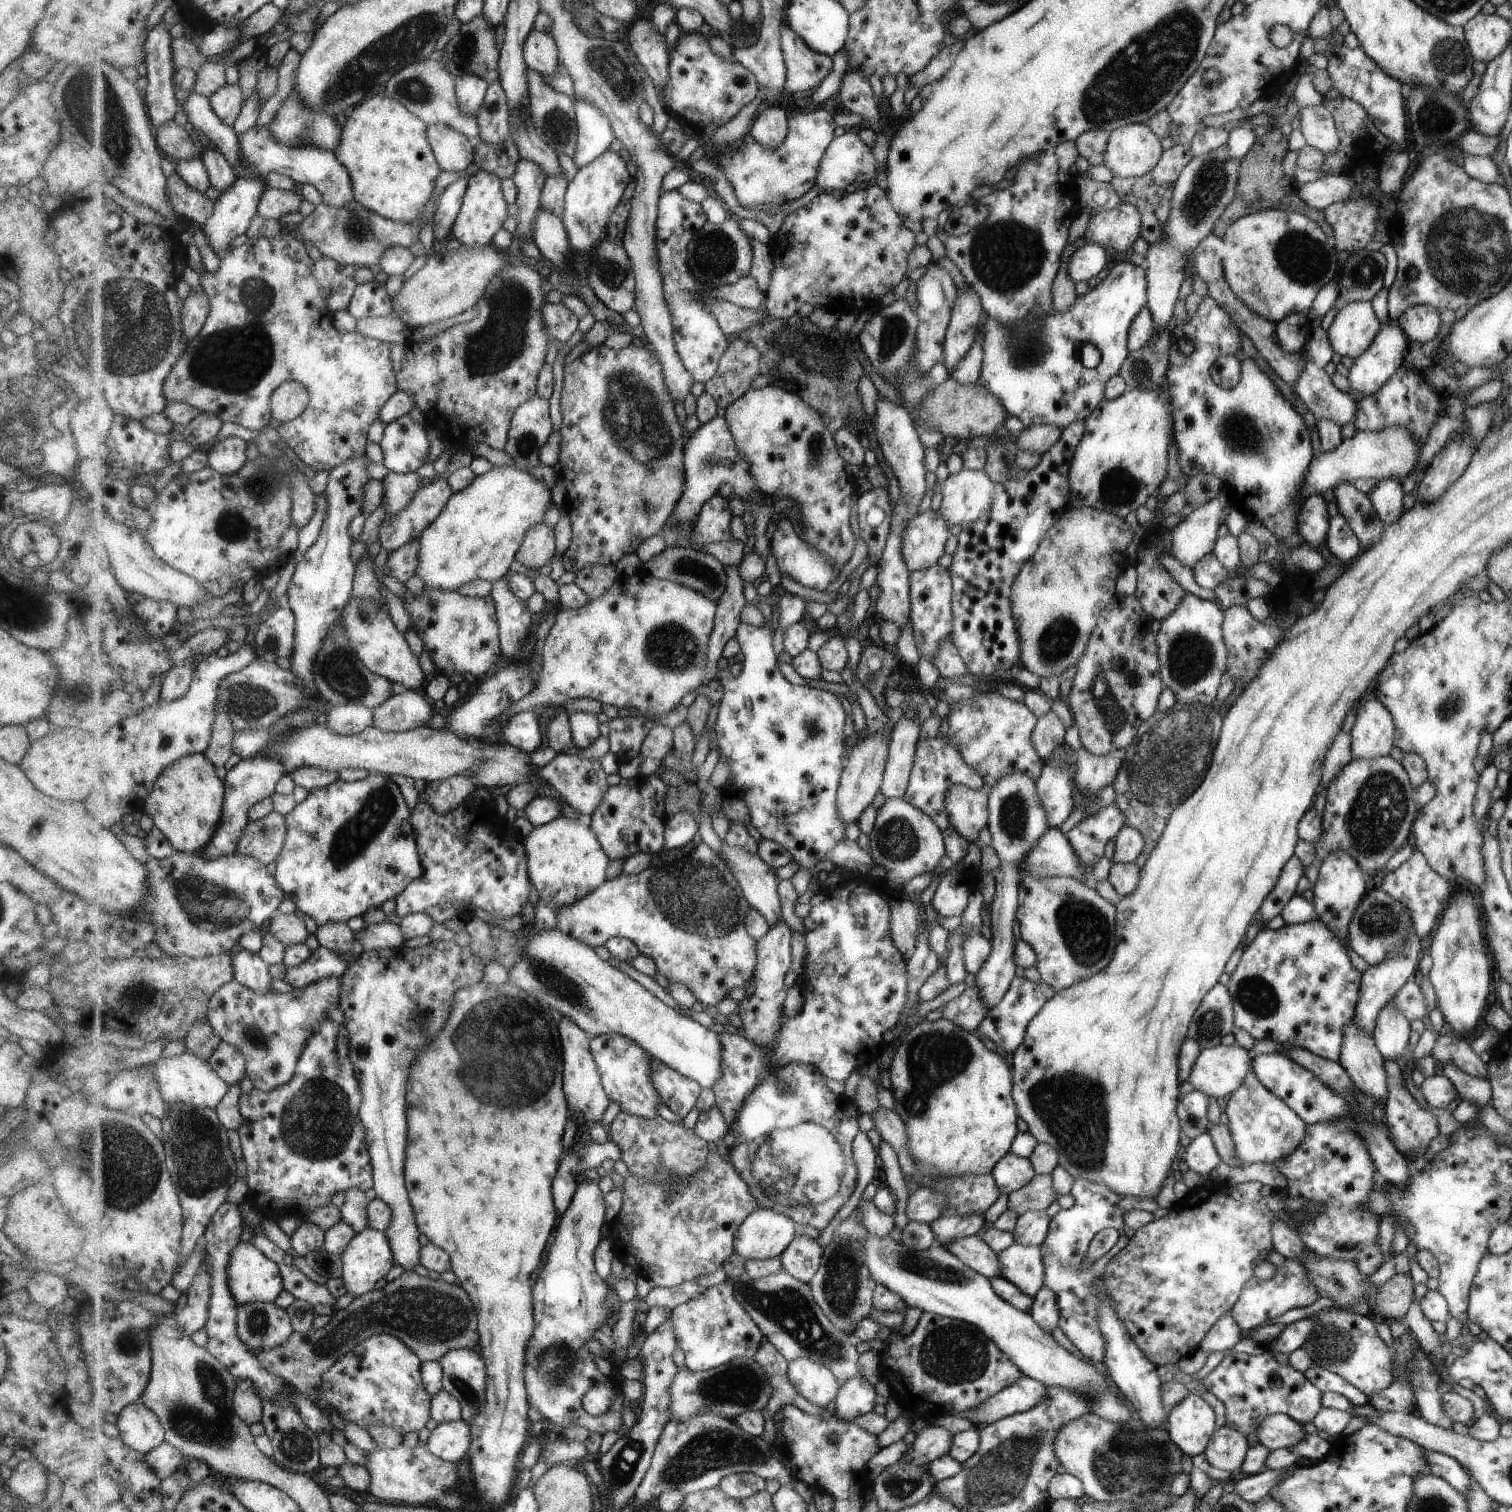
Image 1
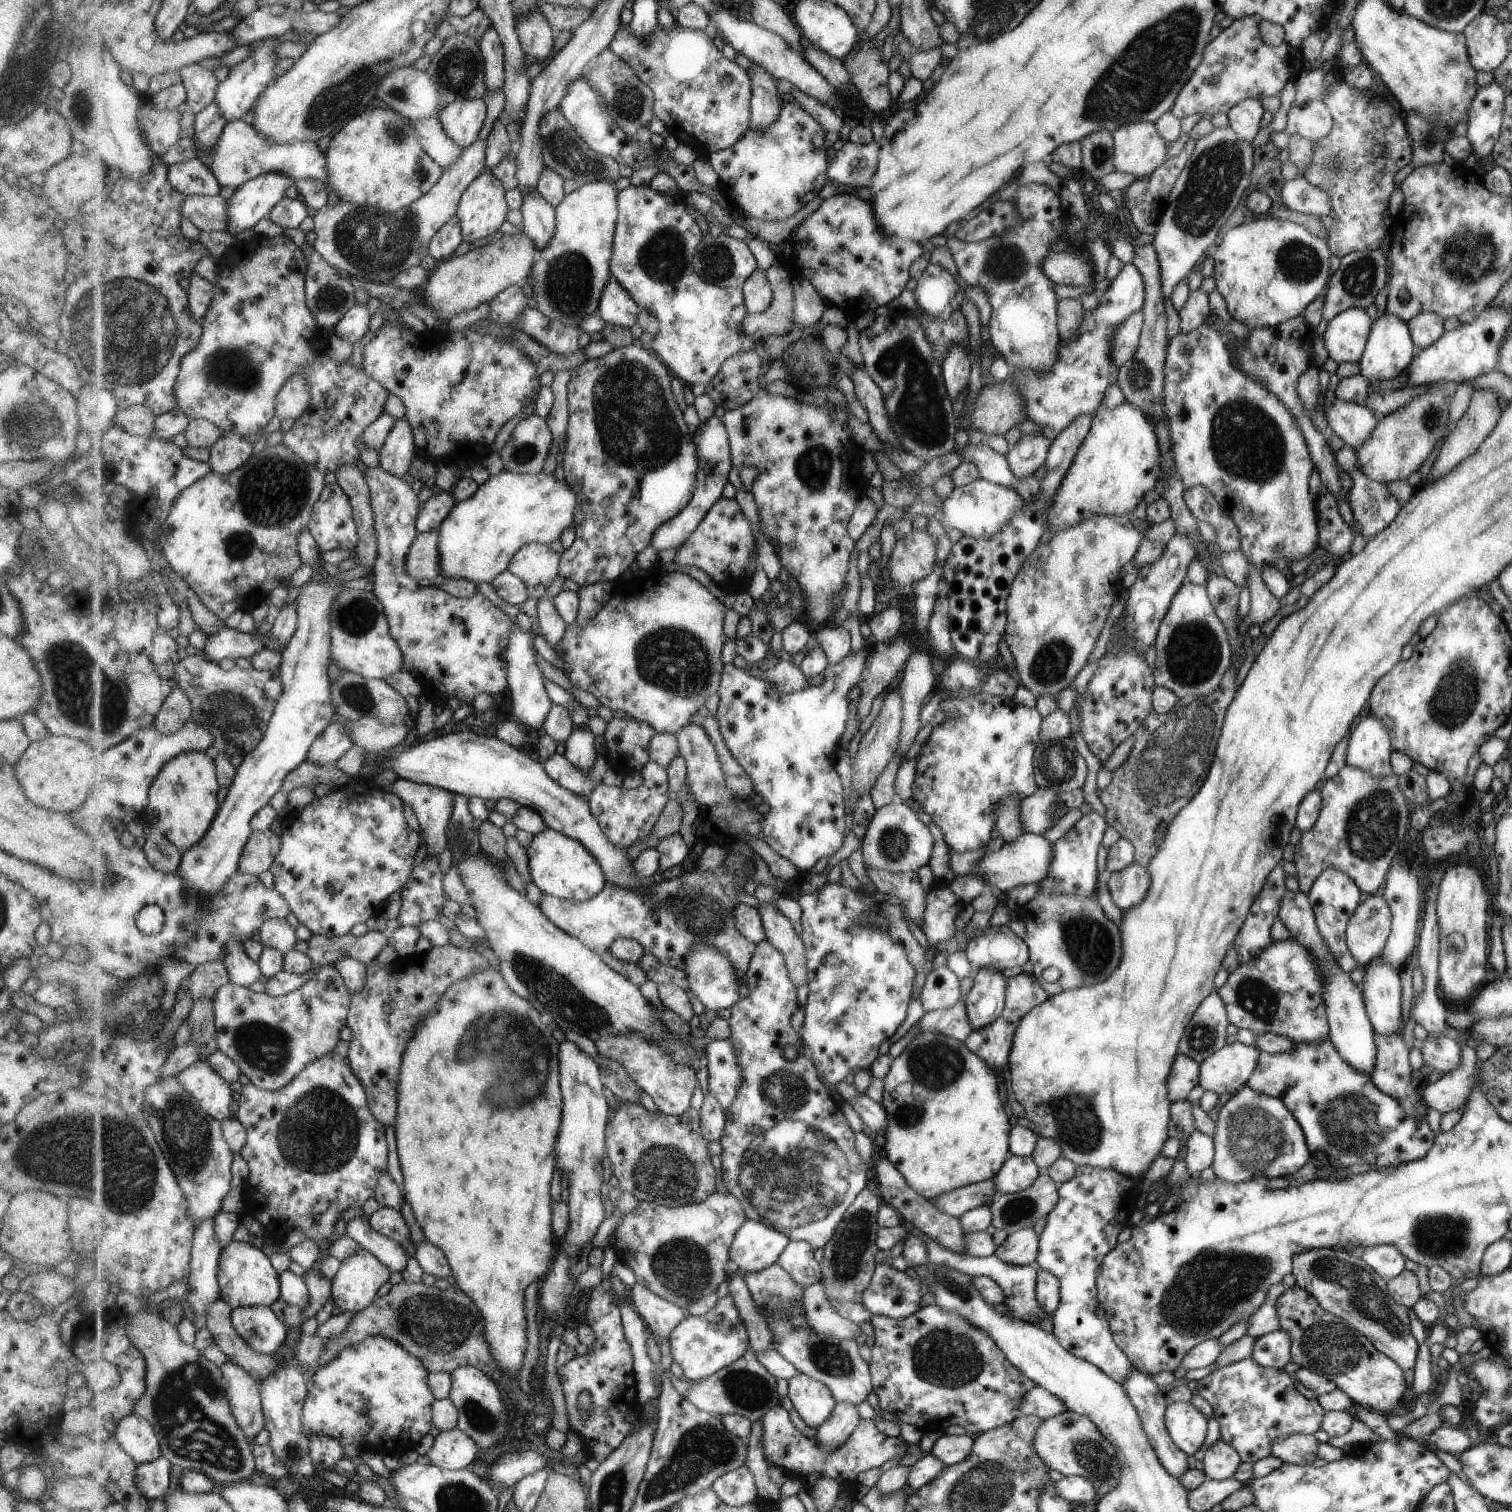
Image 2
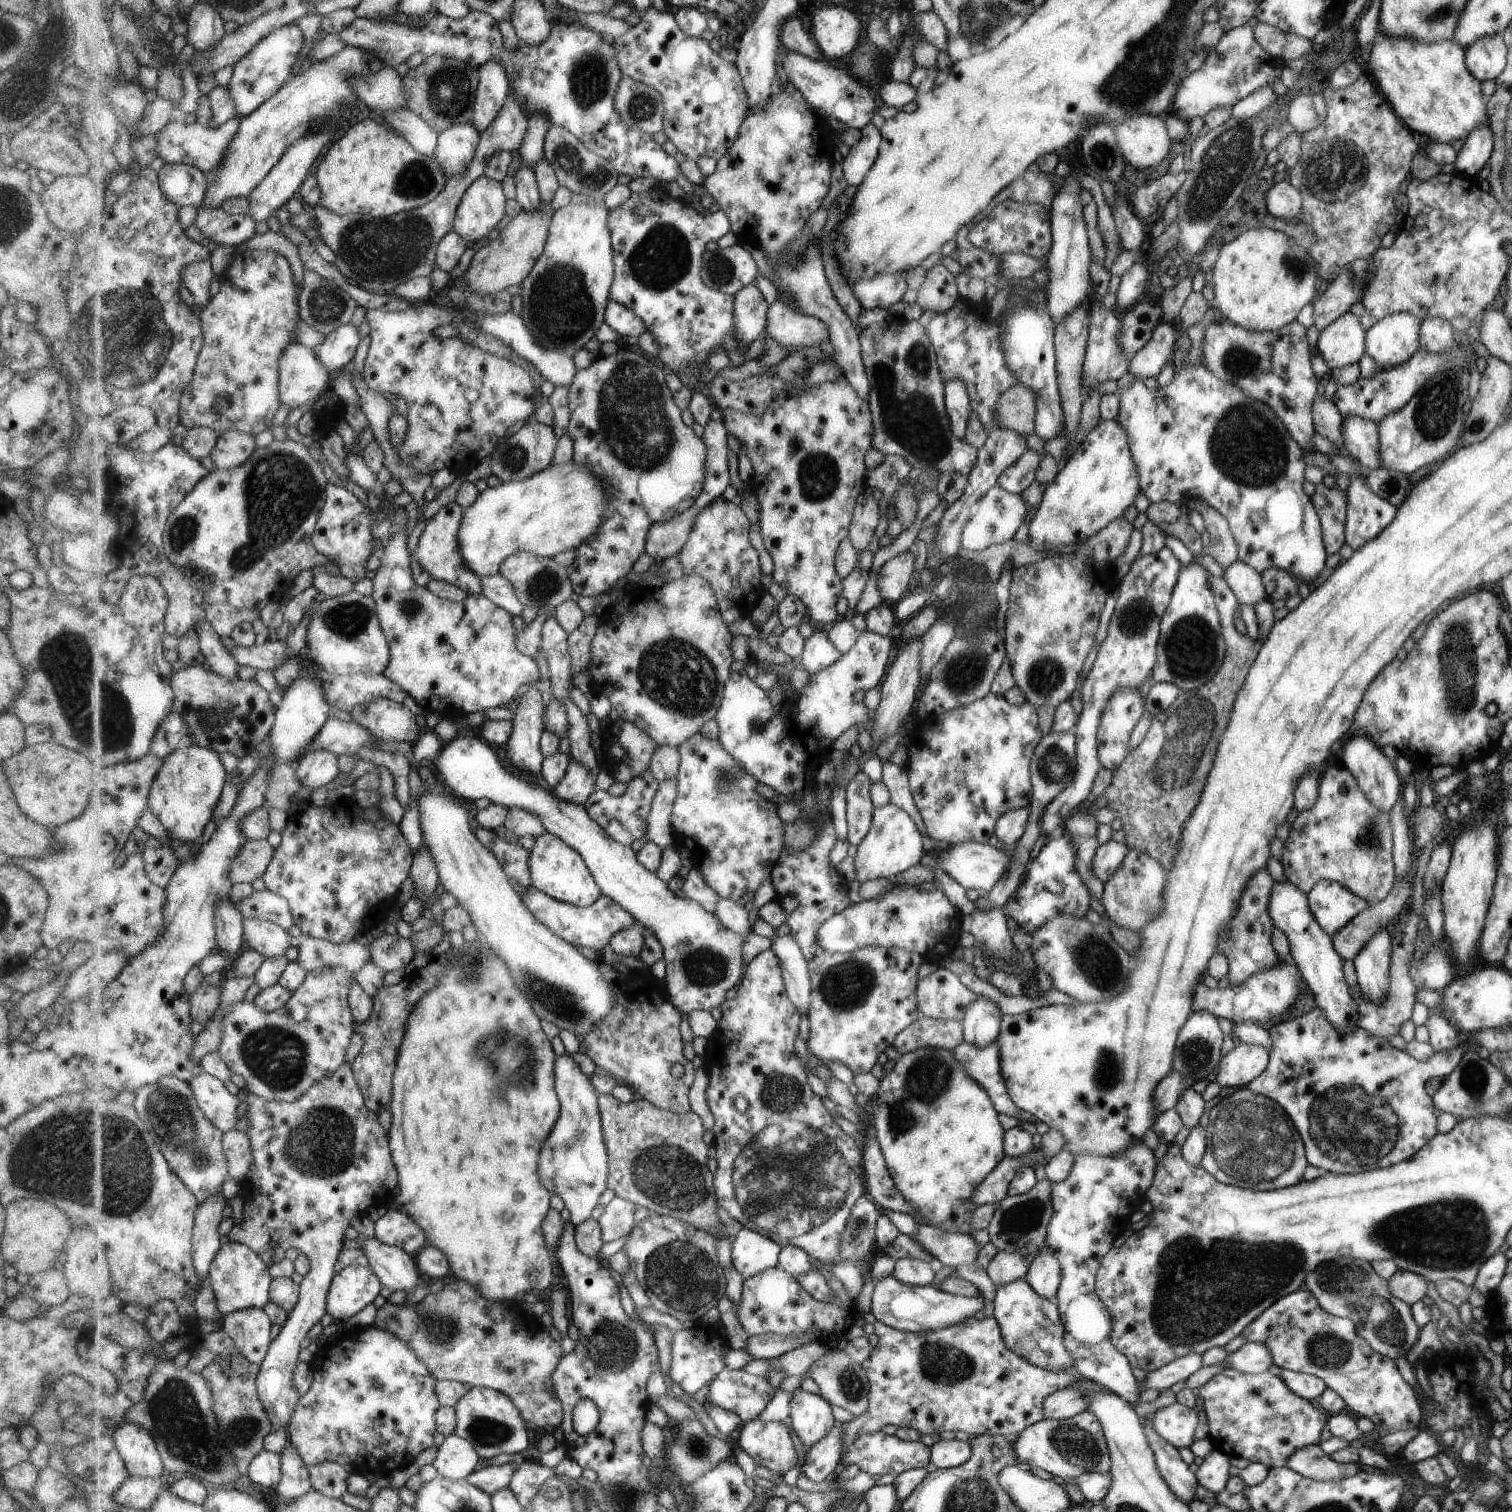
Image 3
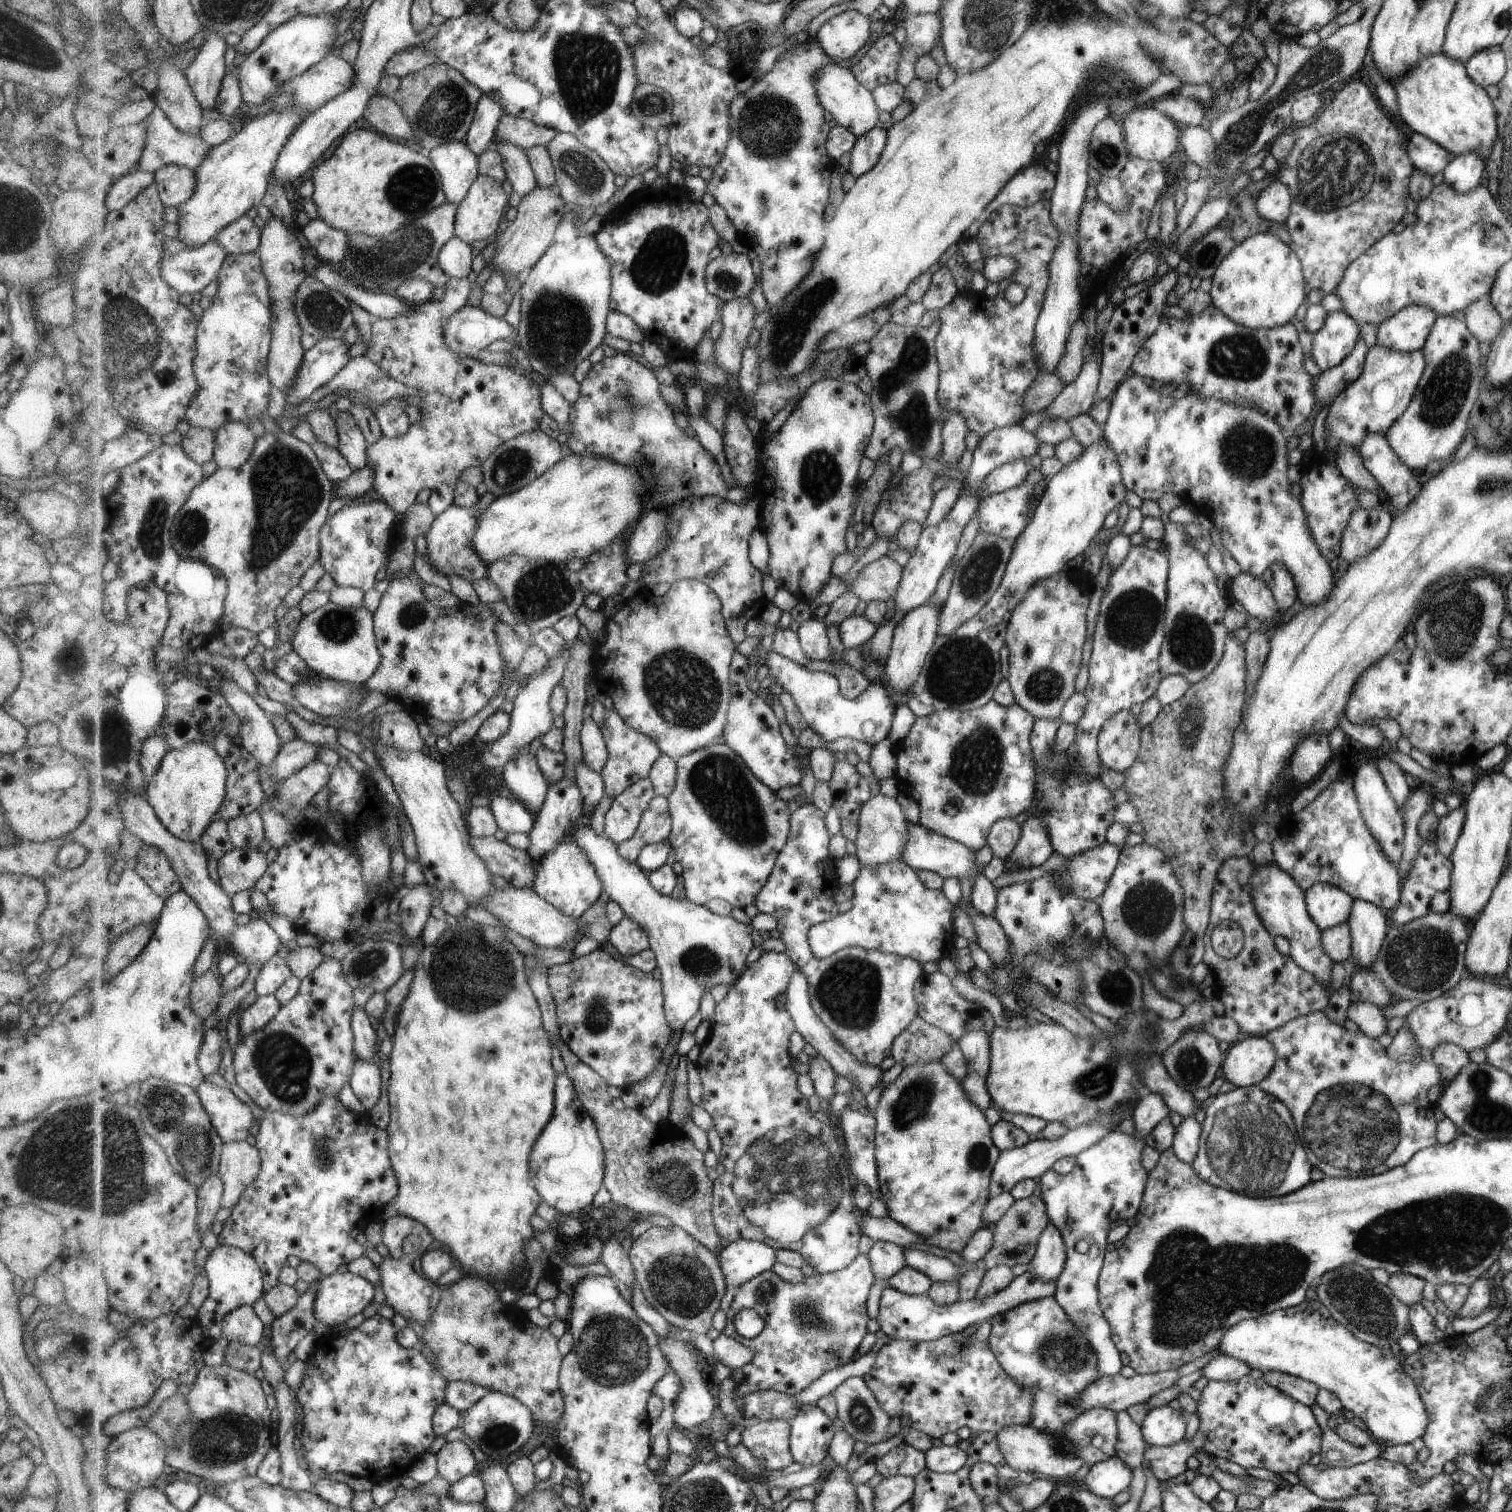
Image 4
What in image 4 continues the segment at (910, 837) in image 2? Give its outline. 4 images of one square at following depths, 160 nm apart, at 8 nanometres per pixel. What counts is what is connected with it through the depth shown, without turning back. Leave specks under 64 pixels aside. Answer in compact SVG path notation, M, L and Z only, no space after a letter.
M883 792L872 796L863 806L860 814L860 836L855 842L856 853L863 866L884 865L901 861L907 848L908 824L897 804L897 797Z

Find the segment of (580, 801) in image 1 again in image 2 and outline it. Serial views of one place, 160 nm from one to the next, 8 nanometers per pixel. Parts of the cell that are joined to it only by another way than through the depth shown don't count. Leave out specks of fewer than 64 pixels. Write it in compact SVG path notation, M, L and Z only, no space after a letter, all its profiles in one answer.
M555 754L545 762L545 769L547 774L564 788L582 797L588 797L597 786L603 784L602 778L609 770L609 760L598 755L595 767L587 774L585 770L574 766L565 754Z

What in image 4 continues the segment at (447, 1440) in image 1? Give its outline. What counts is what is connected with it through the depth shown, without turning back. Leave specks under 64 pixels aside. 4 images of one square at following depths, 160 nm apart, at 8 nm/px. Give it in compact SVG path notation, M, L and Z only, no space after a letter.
M447 1442L437 1452L437 1456L439 1475L450 1484L460 1481L480 1468L473 1450L465 1442Z

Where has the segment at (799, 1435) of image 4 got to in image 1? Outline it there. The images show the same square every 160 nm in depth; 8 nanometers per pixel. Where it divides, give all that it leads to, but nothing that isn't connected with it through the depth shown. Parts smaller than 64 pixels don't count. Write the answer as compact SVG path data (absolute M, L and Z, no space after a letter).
M811 1356L793 1360L789 1366L789 1378L803 1398L819 1406L829 1406L840 1393L841 1382L837 1380L837 1374Z

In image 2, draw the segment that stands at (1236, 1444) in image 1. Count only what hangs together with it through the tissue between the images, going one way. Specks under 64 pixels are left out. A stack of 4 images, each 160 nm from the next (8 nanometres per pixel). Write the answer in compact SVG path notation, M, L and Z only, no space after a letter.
M1217 1438L1211 1446L1207 1446L1202 1460L1203 1472L1211 1480L1230 1478L1241 1463L1240 1455L1233 1446Z

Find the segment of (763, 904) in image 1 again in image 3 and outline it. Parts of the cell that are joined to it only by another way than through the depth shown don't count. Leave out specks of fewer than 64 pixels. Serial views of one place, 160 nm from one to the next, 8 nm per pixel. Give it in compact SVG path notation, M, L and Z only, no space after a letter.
M774 930L771 937L772 949L780 958L784 967L784 982L788 988L789 997L796 1004L801 1014L808 1014L811 1008L811 994L813 982L809 962L799 946L799 942L793 940L790 933L778 935Z

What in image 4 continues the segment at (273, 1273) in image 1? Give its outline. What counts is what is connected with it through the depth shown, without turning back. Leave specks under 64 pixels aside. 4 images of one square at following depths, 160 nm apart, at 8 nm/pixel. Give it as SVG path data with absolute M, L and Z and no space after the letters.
M218 1245L207 1256L204 1264L207 1276L210 1278L210 1293L203 1306L199 1306L196 1317L205 1335L217 1341L221 1336L221 1326L224 1316L243 1305L253 1305L264 1296L264 1272L260 1264L246 1250L229 1245Z

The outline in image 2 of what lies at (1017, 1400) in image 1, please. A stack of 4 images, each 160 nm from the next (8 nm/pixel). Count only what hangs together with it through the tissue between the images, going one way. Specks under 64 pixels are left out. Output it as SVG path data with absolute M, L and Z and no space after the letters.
M1036 1385L1024 1395L1020 1402L1019 1416L1030 1415L1049 1419L1064 1411L1066 1408L1059 1398Z

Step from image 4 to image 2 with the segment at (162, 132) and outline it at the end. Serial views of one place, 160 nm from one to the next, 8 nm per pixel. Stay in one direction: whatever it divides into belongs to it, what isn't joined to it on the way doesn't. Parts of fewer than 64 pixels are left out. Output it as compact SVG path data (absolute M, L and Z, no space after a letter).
M245 120L229 123L217 148L211 154L203 150L203 146L196 142L195 137L192 139L195 141L198 151L197 157L211 168L223 187L232 187L235 190L265 172L285 172L293 180L309 178L321 180L329 192L329 205L335 206L341 202L341 198L339 198L341 194L337 194L331 188L332 175L329 174L327 152L323 153L315 140L275 142L273 138L267 138L265 134L261 134L261 130L257 130L253 124L247 124Z

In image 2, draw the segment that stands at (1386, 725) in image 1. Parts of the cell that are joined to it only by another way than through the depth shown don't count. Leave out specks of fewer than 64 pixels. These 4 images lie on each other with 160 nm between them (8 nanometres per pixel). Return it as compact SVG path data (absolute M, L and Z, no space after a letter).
M1366 714L1349 734L1345 752L1346 764L1377 777L1391 775L1389 738L1389 730L1381 722L1381 718Z

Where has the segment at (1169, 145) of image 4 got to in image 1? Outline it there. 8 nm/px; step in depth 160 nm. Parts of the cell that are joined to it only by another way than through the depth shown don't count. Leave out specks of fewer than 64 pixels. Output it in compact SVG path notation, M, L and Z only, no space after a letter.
M1130 123L1108 133L1102 160L1114 176L1143 176L1160 161L1159 138L1145 123Z

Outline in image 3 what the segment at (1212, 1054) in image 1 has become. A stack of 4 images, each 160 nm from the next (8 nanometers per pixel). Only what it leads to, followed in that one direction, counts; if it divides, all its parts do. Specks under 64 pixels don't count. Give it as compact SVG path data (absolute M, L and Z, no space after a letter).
M1235 1043L1235 1046L1224 1058L1220 1059L1220 1066L1214 1071L1213 1081L1220 1088L1247 1087L1257 1074L1261 1074L1268 1065L1268 1049L1246 1043Z

